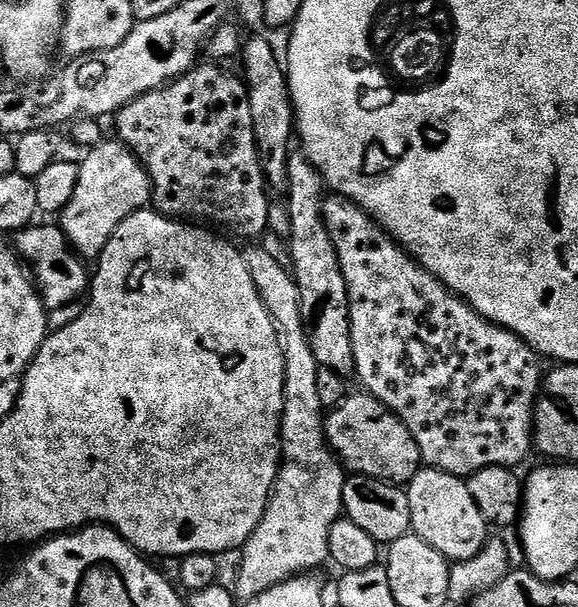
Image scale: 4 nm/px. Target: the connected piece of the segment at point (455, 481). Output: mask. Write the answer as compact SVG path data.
M421 467L406 486L410 502L412 532L422 542L434 546L450 562L474 558L478 550L490 539L490 525L484 519L474 494L470 494L467 483L461 477L437 468Z

